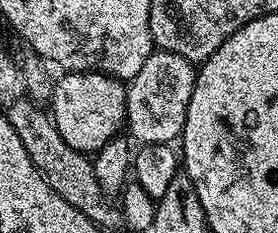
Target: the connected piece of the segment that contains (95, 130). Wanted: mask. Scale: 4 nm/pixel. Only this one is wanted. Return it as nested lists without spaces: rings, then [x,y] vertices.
[[[69,71],[55,81],[50,115],[69,147],[94,154],[119,135],[126,119],[126,86],[101,71]]]

